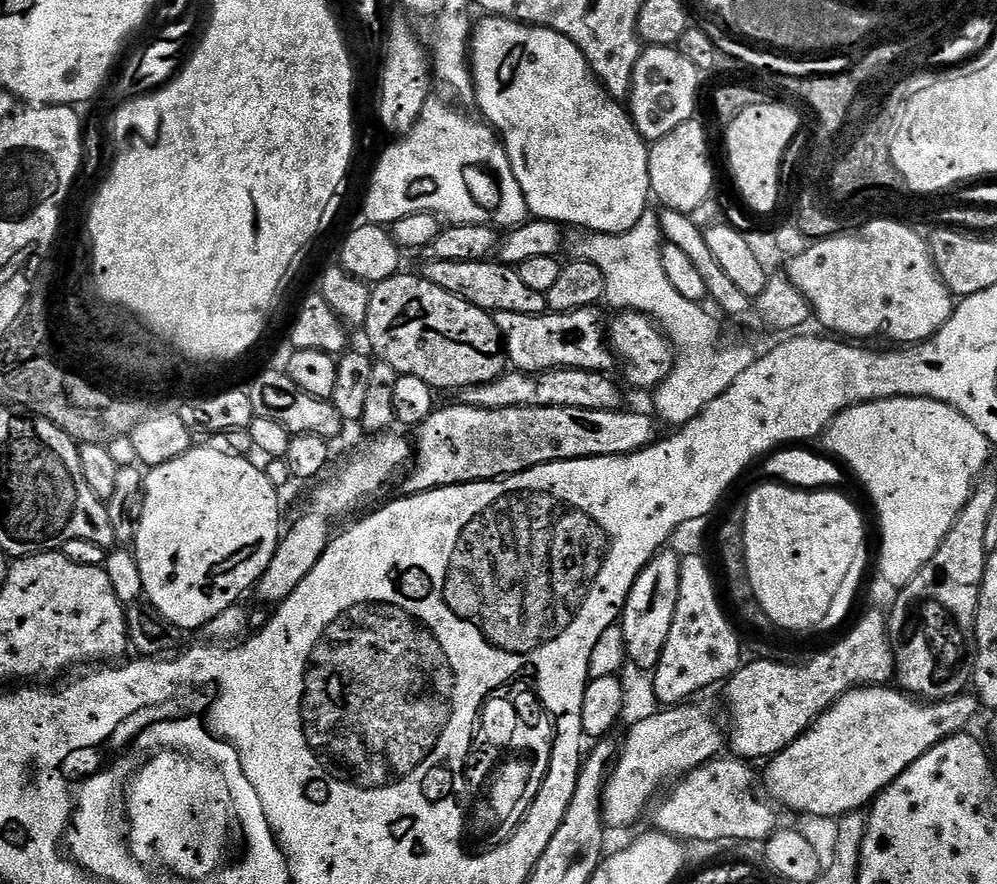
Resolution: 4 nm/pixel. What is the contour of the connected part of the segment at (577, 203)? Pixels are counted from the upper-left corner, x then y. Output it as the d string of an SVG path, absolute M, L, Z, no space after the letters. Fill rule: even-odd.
M485 15L484 21L473 27L470 37L470 67L474 85L474 104L480 107L479 115L498 133L510 158L510 166L514 170L514 178L518 178L518 186L522 186L522 194L528 203L529 213L537 220L552 220L561 226L573 224L576 228L589 228L592 234L618 236L630 231L649 211L652 187L650 186L650 162L648 161L649 145L640 137L634 126L629 109L619 104L601 83L595 72L586 62L582 50L570 42L553 28L538 28L530 24L521 24L518 20L508 20L504 16Z

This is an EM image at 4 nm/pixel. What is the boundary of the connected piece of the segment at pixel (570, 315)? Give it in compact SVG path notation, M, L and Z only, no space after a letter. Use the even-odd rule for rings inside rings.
M583 308L573 312L554 312L542 316L527 316L521 312L497 312L494 319L513 369L527 372L549 372L555 368L581 368L591 372L607 373L614 361L614 352L606 339L606 320L600 317L601 309Z

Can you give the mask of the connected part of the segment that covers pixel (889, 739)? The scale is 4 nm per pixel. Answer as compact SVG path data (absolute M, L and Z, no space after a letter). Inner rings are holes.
M892 686L855 688L852 692L845 694L836 704L829 706L829 708L827 708L826 711L824 711L824 713L822 713L791 746L789 746L789 748L783 748L778 755L771 757L771 759L767 761L768 769L765 770L764 776L762 772L762 784L768 787L769 794L767 793L767 795L771 797L777 805L782 804L784 807L790 808L794 812L809 812L812 816L832 816L831 818L839 818L848 812L859 812L867 809L872 801L875 800L888 785L893 784L893 782L918 758L922 758L922 754L926 754L934 745L941 744L947 736L955 736L963 733L965 729L967 729L964 727L975 718L976 708L978 709L978 700L977 697L972 694L961 694L954 697L952 700L939 700L929 704L921 702Z

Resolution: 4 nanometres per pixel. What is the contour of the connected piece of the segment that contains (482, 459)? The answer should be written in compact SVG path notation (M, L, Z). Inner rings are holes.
M463 402L450 408L437 407L426 422L415 425L414 463L403 477L403 491L415 494L455 484L477 484L479 480L499 480L555 460L628 456L647 448L658 436L657 421L649 413L648 417L644 412L628 411L475 408Z

